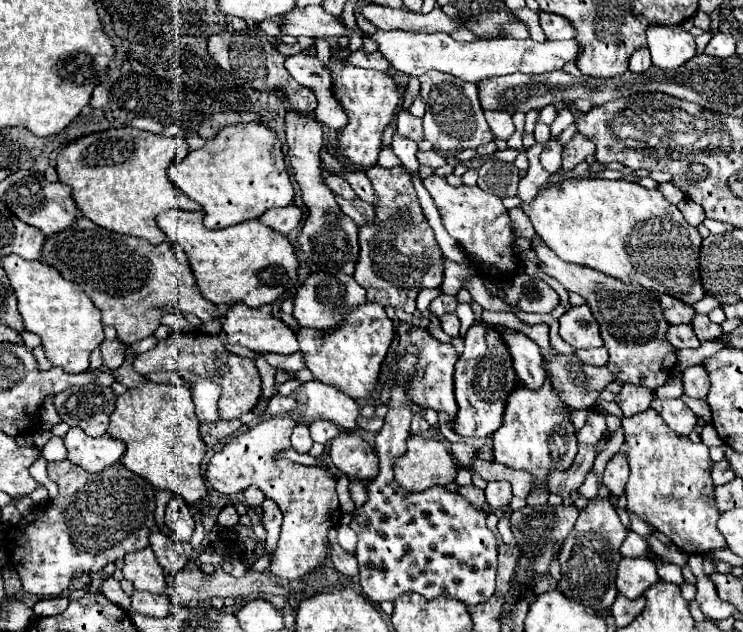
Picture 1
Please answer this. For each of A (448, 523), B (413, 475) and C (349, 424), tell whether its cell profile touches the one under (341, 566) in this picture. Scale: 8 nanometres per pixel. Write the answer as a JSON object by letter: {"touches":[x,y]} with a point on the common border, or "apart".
{"A":{"touches":[358,565]},"B":"apart","C":"apart"}

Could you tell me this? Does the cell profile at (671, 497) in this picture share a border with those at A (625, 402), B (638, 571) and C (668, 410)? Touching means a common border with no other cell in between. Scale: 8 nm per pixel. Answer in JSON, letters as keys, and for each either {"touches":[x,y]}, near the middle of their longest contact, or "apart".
{"A":{"touches":[637,413]},"B":"apart","C":{"touches":[667,423]}}

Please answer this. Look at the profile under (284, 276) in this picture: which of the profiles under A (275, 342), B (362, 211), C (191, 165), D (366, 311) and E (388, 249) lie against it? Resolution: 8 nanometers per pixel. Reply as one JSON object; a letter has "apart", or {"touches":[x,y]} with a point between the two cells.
{"A":{"touches":[245,304]},"B":"apart","C":{"touches":[224,227]},"D":"apart","E":"apart"}

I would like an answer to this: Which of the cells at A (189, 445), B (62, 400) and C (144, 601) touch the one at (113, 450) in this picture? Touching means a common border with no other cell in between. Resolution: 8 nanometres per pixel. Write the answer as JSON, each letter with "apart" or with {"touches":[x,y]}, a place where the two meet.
{"A":{"touches":[121,441]},"B":{"touches":[87,433]},"C":"apart"}

